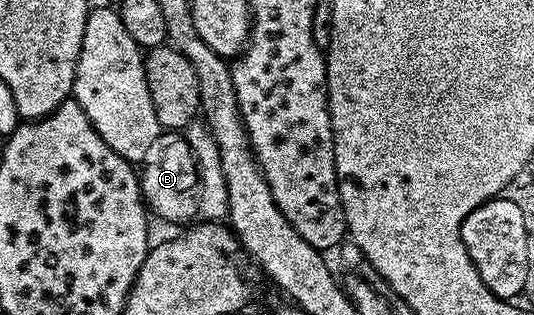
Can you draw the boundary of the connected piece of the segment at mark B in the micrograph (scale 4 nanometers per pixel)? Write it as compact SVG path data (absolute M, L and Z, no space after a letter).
M163 131L156 137L141 162L139 180L141 196L152 214L154 212L169 223L183 223L182 225L192 222L198 216L197 163L190 145L180 132Z

